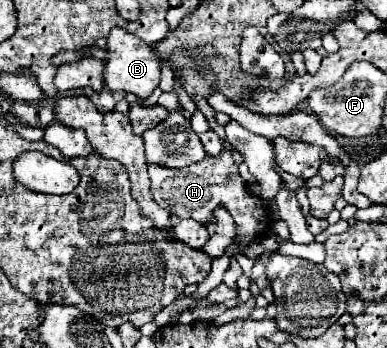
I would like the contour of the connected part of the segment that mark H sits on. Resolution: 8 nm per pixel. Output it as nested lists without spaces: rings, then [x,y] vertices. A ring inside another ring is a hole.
[[[220,151],[216,157],[204,157],[200,163],[182,169],[170,169],[156,163],[148,163],[148,177],[152,183],[152,199],[178,217],[192,217],[200,223],[208,223],[212,219],[214,207],[226,207],[238,225],[238,241],[254,239],[264,235],[270,225],[270,213],[264,201],[252,195],[246,189],[244,179],[238,173],[238,165],[234,165],[230,151]]]

